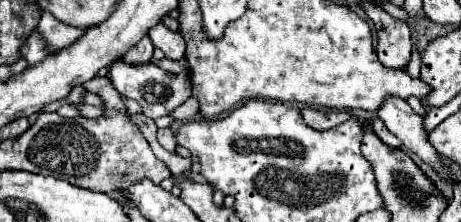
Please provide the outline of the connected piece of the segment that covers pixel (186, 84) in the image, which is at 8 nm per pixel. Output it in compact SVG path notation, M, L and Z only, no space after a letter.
M117 60L109 68L109 78L111 78L115 90L125 98L137 100L143 108L143 114L149 118L159 118L159 116L173 112L179 104L183 104L191 96L191 80L189 80L187 72L171 74L171 72L161 70L153 62L149 62L145 66L129 66L123 60Z

